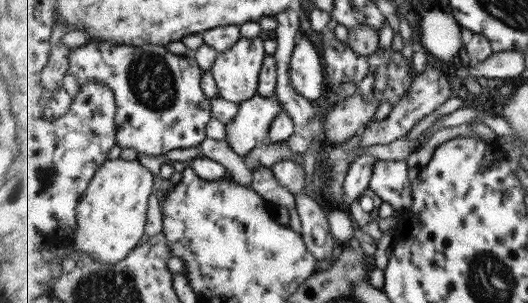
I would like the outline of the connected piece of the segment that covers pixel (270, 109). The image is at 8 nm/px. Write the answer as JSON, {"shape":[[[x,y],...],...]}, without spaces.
{"shape":[[[260,94],[247,101],[240,102],[238,105],[239,112],[237,116],[233,122],[226,125],[226,140],[229,141],[229,144],[237,154],[245,157],[254,148],[269,141],[270,124],[278,114],[281,114],[283,111],[286,112],[286,110],[284,110],[284,106],[278,99],[274,100],[270,97],[261,96]]]}

